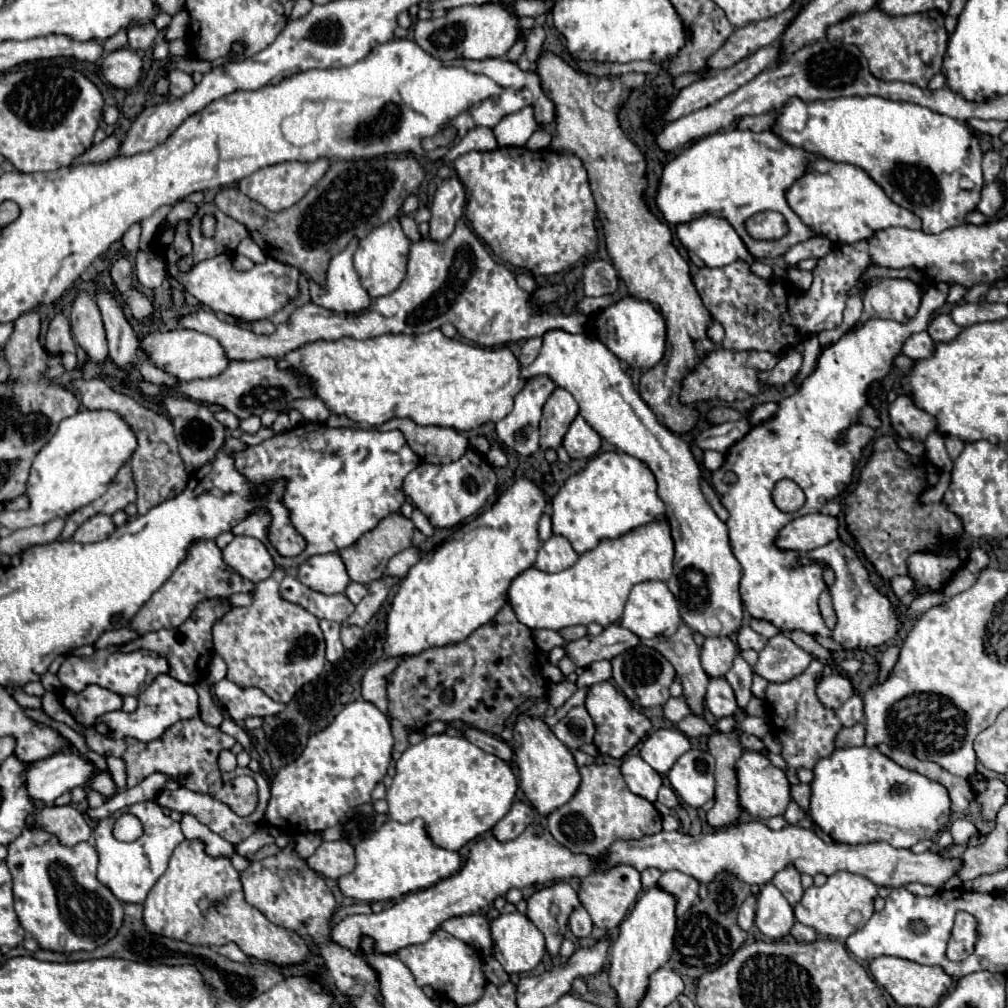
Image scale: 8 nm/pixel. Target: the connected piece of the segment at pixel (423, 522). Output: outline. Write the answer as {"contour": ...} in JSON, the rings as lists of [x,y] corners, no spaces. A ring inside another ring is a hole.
{"contour":[[[413,510],[413,516],[411,516],[411,520],[413,520],[413,524],[415,524],[415,528],[419,528],[425,536],[433,536],[433,532],[435,532],[435,528],[431,526],[431,522],[425,518],[425,514],[421,512],[421,510]]]}

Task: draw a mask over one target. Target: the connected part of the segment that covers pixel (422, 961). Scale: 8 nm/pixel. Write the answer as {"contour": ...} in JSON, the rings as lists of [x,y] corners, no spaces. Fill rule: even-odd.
{"contour":[[[435,930],[425,944],[401,948],[395,952],[395,956],[413,972],[417,986],[429,986],[457,1006],[473,1004],[483,996],[487,978],[483,974],[481,954],[451,934],[445,934],[445,930]]]}

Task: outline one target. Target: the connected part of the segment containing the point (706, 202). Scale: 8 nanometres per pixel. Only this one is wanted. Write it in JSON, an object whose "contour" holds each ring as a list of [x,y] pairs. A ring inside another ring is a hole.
{"contour":[[[751,130],[717,132],[697,140],[665,164],[655,204],[667,224],[683,224],[703,214],[725,218],[757,260],[775,262],[793,244],[815,236],[813,230],[809,230],[809,226],[805,226],[785,202],[785,190],[801,176],[805,162],[809,162],[809,154],[805,154],[805,150],[797,150],[795,146],[785,144],[771,130],[761,134]],[[761,210],[775,210],[785,216],[789,230],[783,238],[763,242],[753,240],[745,232],[745,220]]]}

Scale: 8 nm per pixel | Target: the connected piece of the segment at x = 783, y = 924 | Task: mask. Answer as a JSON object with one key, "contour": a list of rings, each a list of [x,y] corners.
{"contour":[[[771,882],[765,884],[757,896],[755,926],[769,938],[783,938],[789,934],[793,924],[793,906]]]}

